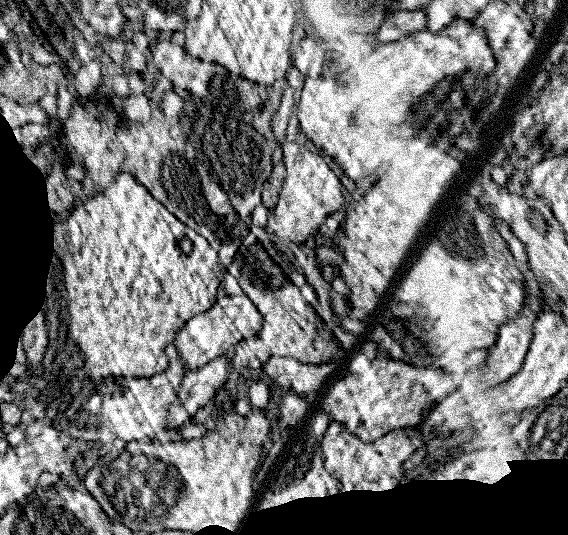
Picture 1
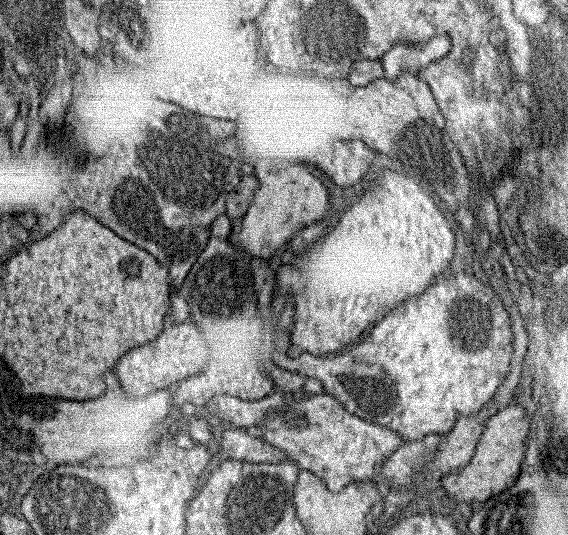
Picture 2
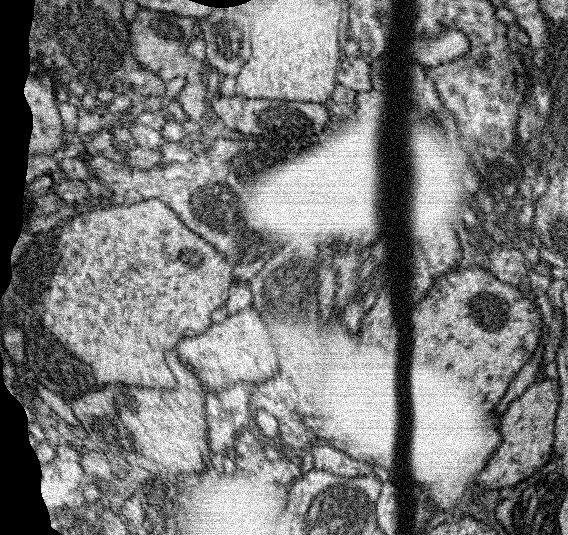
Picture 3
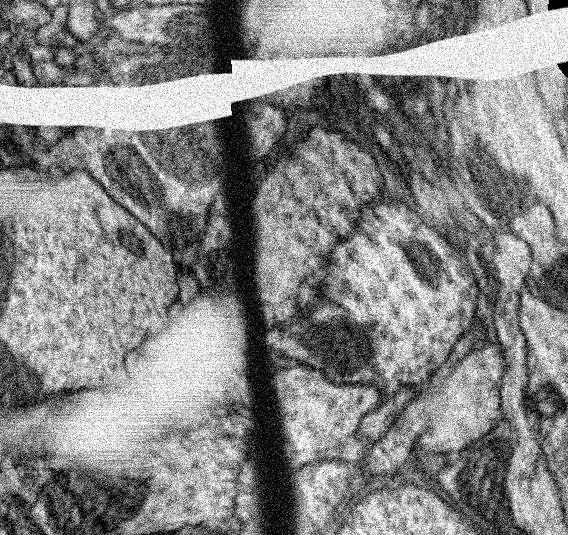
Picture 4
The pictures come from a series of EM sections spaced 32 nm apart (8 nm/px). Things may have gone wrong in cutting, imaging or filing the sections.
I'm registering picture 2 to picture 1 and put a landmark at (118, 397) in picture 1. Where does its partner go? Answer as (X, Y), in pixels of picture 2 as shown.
(48, 418)

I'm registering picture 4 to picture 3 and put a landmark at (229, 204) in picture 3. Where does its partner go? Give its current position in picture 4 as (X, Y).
(140, 172)

